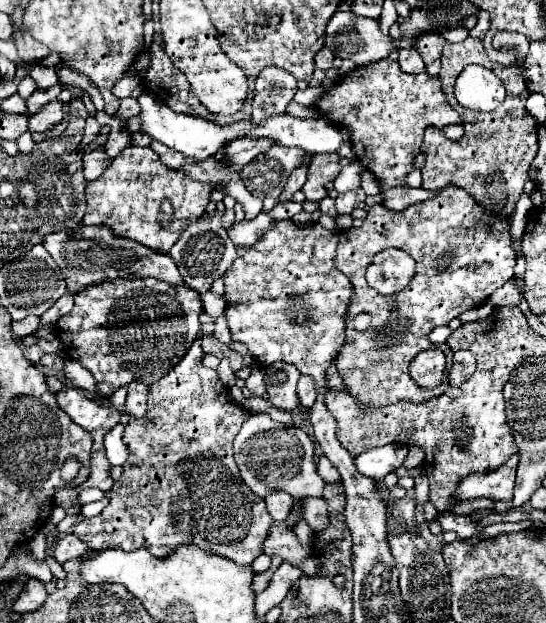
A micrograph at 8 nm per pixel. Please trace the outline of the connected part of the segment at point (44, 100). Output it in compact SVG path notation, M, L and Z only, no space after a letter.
M56 84L56 86L52 86L52 88L48 88L48 90L34 90L34 94L26 100L26 106L28 106L28 114L36 114L38 110L42 110L50 100L54 100L58 94L60 94L60 90L62 90L62 86L60 84Z

